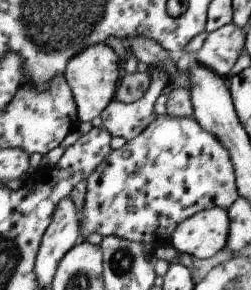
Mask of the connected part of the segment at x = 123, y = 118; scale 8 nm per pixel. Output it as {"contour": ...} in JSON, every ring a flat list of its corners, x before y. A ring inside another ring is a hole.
{"contour":[[147,67,145,72,150,77,150,84,144,95,136,102,124,104,116,101,109,104,100,117,100,127,111,137,133,139,156,119,153,105,162,94,162,89,168,85,168,77,157,68]]}

